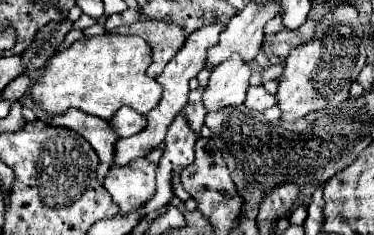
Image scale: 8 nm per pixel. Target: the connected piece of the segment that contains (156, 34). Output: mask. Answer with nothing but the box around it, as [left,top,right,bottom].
[112,19,184,77]

